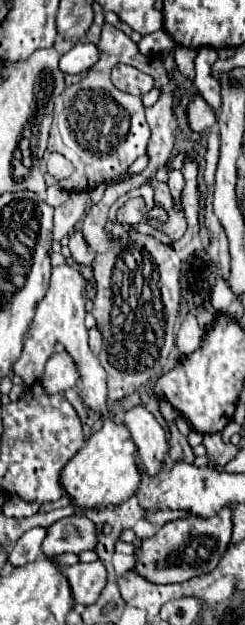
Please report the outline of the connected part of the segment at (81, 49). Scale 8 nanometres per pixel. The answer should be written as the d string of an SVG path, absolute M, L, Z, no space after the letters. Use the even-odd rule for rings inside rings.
M79 43L69 53L65 53L59 61L59 67L63 73L79 75L87 69L91 69L99 59L99 49L93 43Z

